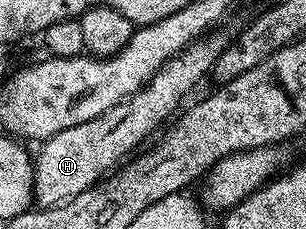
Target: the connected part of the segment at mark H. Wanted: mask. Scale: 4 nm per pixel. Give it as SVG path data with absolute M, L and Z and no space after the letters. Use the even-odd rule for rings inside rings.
M215 30L195 40L164 66L160 66L149 84L133 92L127 100L121 100L96 118L88 118L88 122L80 122L80 126L68 126L68 130L60 130L60 134L52 134L41 141L39 148L42 149L34 156L33 203L39 208L51 208L68 202L76 198L76 194L84 194L84 190L98 183L111 170L117 169L135 151L133 148L137 144L145 145L145 140L158 127L163 127L162 120L169 121L170 112L179 111L178 103L205 76L209 77L213 73L214 63L227 43L228 36L222 30Z

